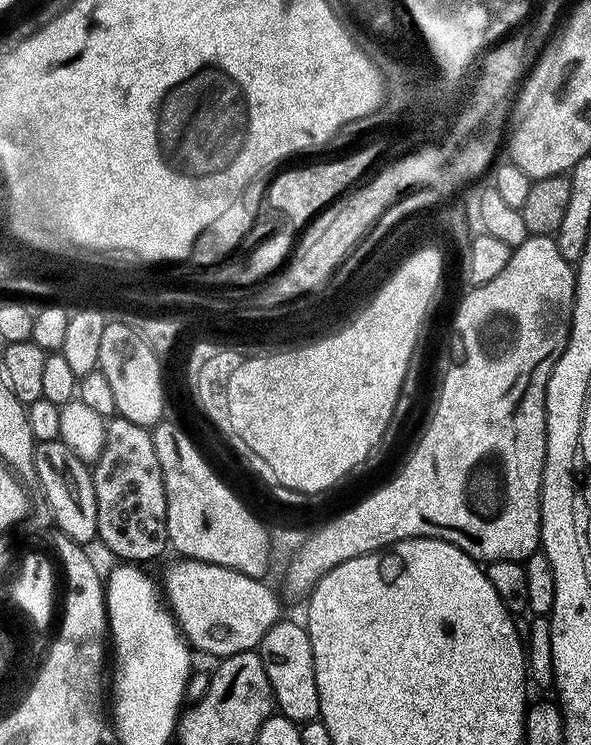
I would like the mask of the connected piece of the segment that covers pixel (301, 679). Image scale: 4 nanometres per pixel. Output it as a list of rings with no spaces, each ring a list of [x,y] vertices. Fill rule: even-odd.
[[[281,618],[262,638],[259,649],[266,678],[270,678],[272,699],[279,715],[290,718],[296,725],[309,724],[320,715],[318,706],[318,682],[314,678],[314,654],[310,650],[310,638],[303,623]]]

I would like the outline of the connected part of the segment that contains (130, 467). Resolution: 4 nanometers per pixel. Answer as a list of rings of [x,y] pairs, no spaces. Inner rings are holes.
[[[122,415],[107,421],[105,446],[91,469],[97,499],[96,535],[120,560],[152,560],[169,547],[166,486],[152,433]]]

